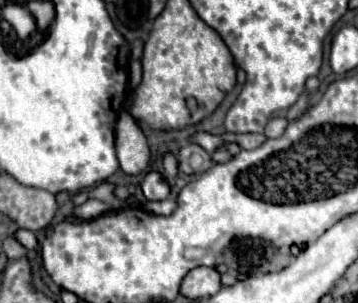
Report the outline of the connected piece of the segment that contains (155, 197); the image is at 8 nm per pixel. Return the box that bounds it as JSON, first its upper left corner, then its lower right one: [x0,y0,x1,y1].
[141,171,171,201]

